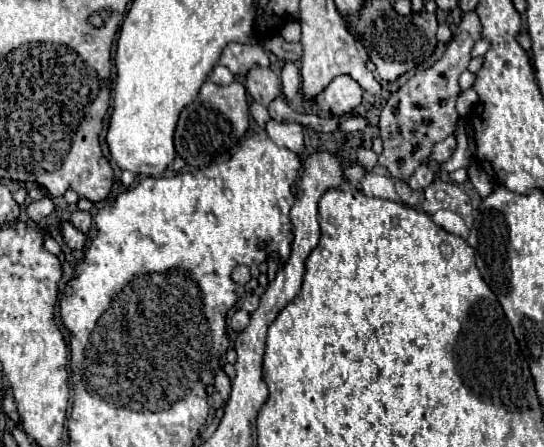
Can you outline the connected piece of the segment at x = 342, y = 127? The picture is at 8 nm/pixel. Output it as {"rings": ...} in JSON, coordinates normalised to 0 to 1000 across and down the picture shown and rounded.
{"rings":[[[643,262],[643,266],[625,271],[621,293],[629,293],[629,298],[654,298],[654,293],[669,289],[673,280],[676,280],[676,271],[669,262]]]}

